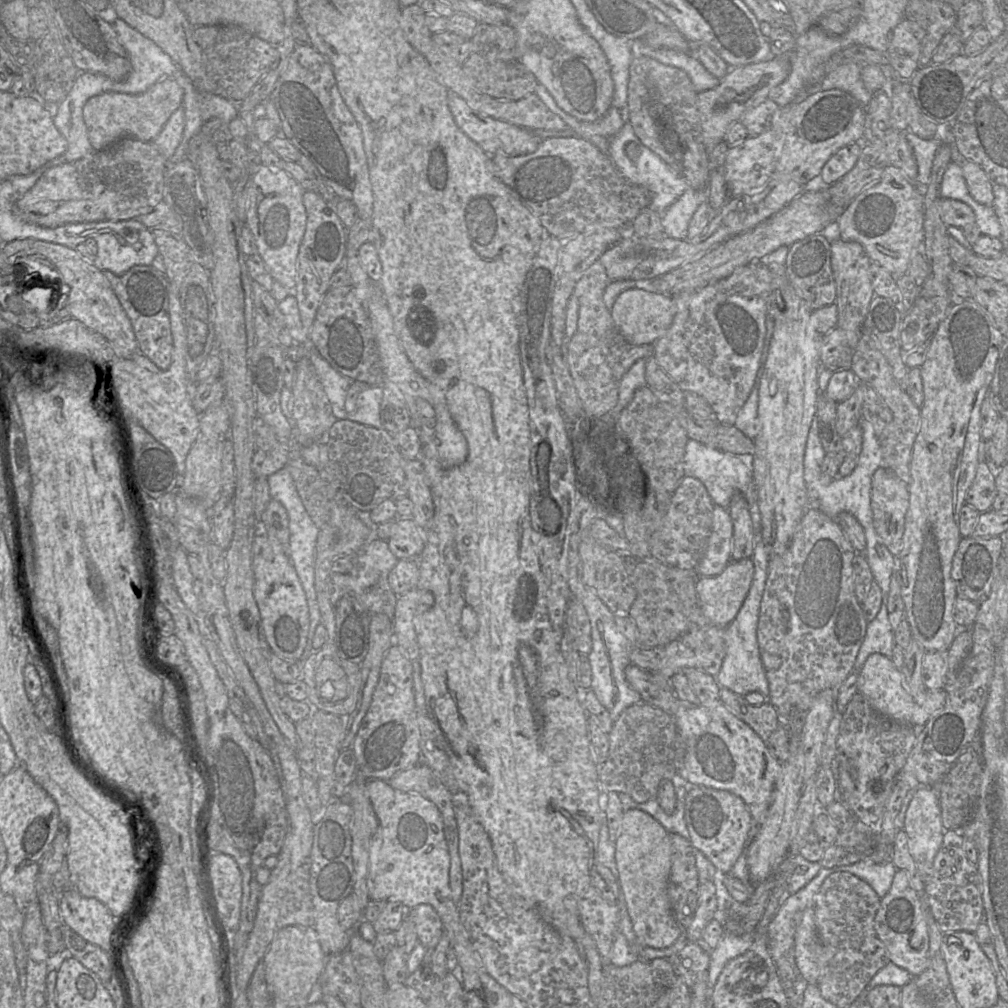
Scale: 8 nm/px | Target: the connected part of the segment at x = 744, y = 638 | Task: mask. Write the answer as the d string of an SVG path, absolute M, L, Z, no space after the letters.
M757 528L756 542L751 556L751 560L754 564L753 581L737 616L725 628L726 655L721 669L715 677L721 688L726 688L742 697L745 697L752 692L760 693L766 698L769 696L769 684L757 642L757 625L760 604L767 579L769 557L770 556L765 549L765 545L760 538L760 533Z

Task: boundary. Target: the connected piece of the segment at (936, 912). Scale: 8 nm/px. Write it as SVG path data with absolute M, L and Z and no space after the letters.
M945 830L942 845L935 856L931 877L925 882L925 897L929 910L943 932L974 933L984 917L983 883L976 865L966 857L964 837L954 830Z

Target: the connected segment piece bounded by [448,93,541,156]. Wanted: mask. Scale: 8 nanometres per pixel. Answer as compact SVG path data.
M449 93L448 105L456 125L489 155L521 156L535 152L541 142L531 130L497 120L473 110L466 101Z

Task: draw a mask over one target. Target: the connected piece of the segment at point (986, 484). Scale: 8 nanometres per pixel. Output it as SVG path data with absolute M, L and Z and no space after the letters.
M987 458L977 466L976 476L966 494L966 504L971 505L980 513L991 510L998 495L995 485L995 470Z

